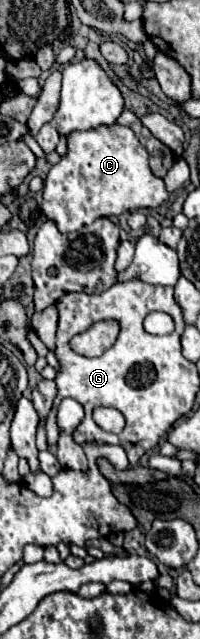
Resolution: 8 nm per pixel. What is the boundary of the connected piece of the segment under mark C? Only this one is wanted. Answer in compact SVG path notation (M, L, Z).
M75 132L67 138L67 156L51 166L43 186L43 216L57 224L59 232L75 232L95 218L119 216L137 208L157 208L169 198L161 178L149 170L149 156L141 142L91 140L91 132Z

